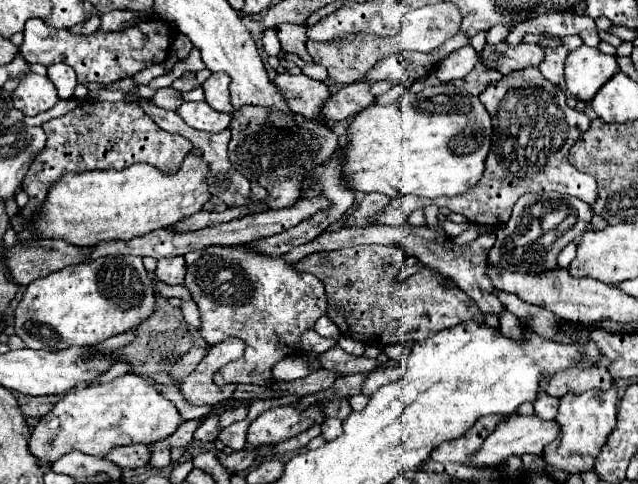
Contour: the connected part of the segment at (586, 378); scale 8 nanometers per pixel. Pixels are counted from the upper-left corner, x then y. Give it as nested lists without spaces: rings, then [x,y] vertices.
[[[603,357],[597,367],[561,371],[543,385],[543,391],[549,395],[555,395],[555,397],[563,397],[565,393],[579,395],[589,389],[607,391],[607,389],[611,389],[611,383],[613,383],[613,377],[609,375],[607,367],[609,367],[609,361],[607,361],[607,357]]]

